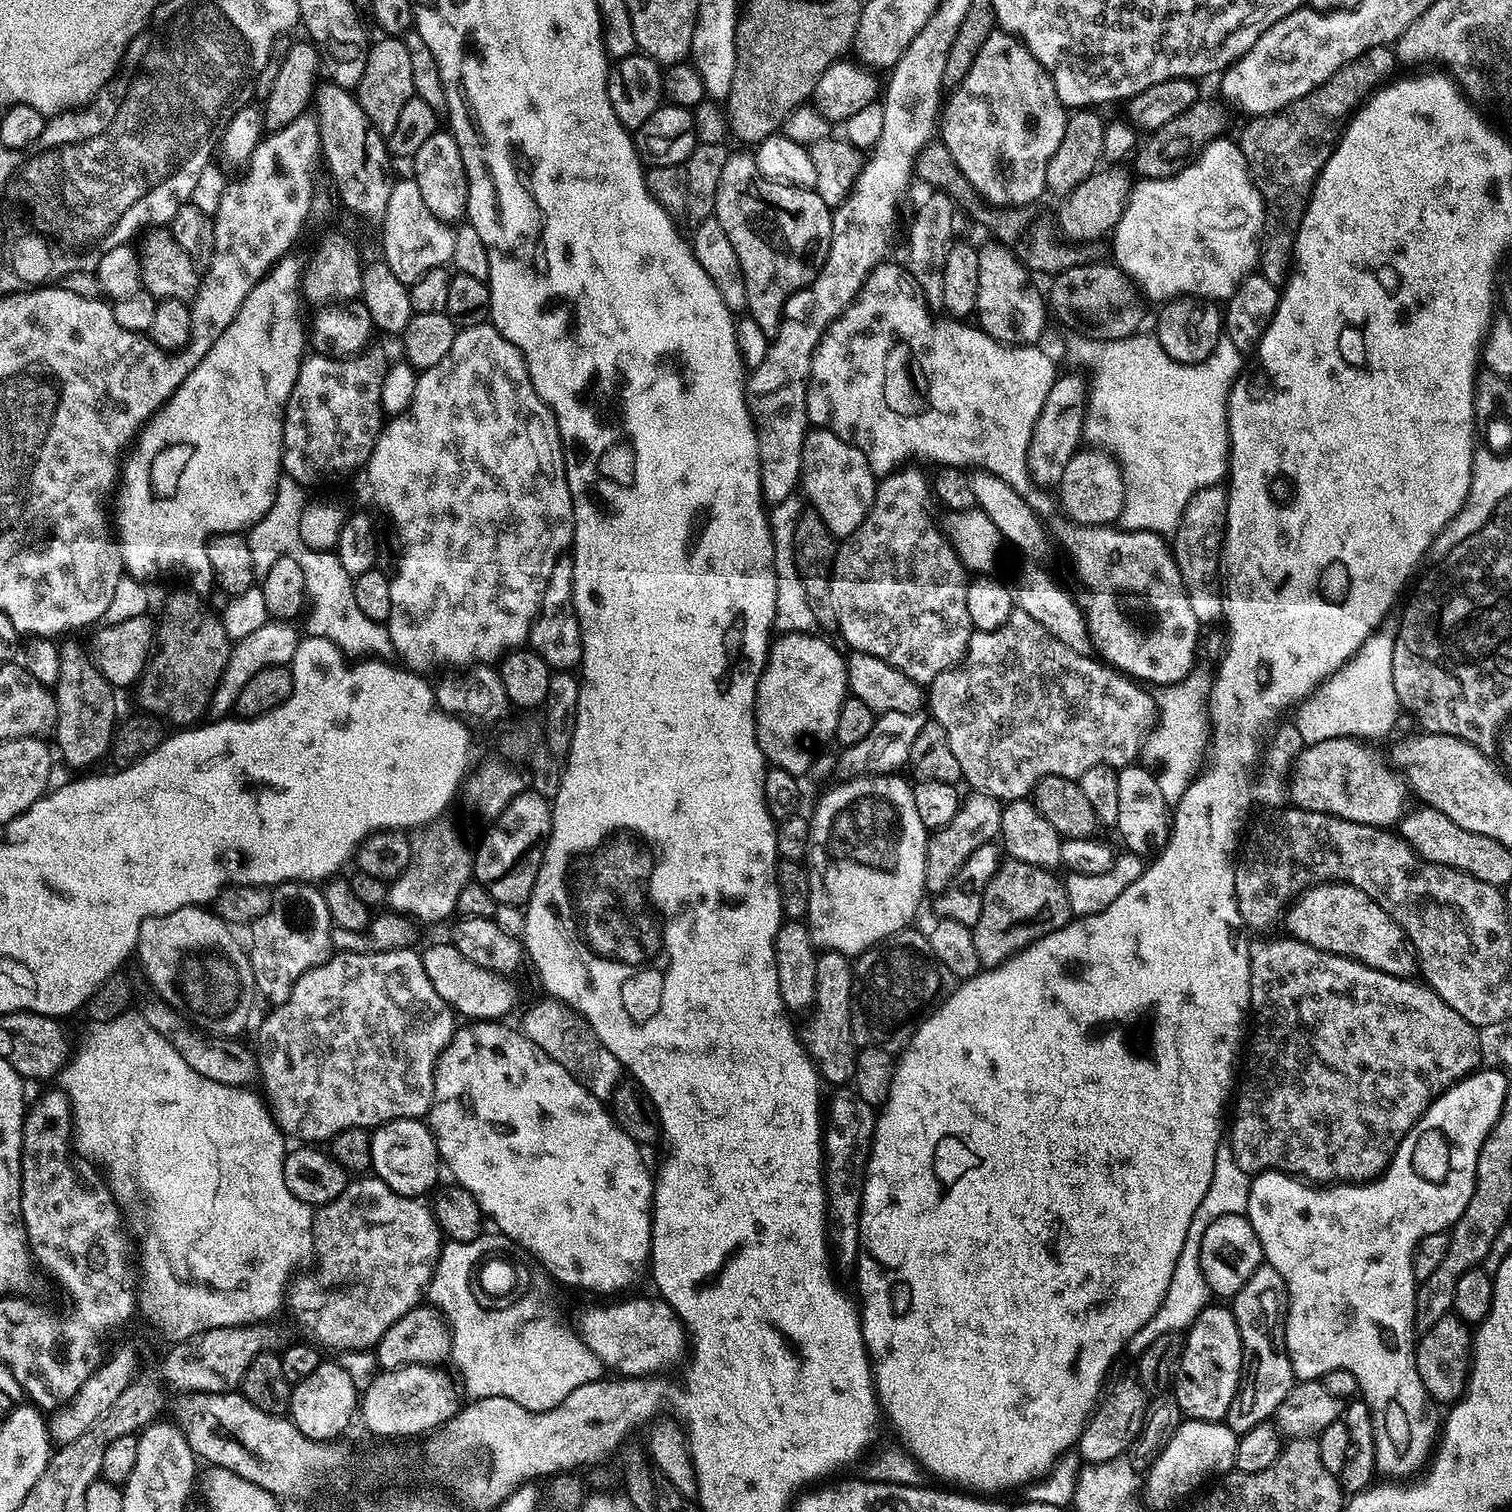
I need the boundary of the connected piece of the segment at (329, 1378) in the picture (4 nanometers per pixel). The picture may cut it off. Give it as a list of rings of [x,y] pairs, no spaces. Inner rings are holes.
[[[325,1359],[318,1366],[318,1370],[313,1370],[308,1377],[302,1378],[302,1382],[292,1385],[292,1397],[290,1398],[287,1415],[290,1417],[292,1425],[298,1430],[302,1430],[302,1434],[306,1434],[306,1438],[325,1442],[335,1441],[351,1426],[352,1420],[354,1424],[354,1417],[357,1412],[358,1389],[354,1378],[350,1378],[348,1371],[335,1359]]]

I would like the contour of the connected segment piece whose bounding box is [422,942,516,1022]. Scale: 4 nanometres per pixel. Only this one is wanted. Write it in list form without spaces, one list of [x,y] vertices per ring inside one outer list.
[[[445,942],[436,944],[433,948],[423,949],[426,978],[434,985],[434,990],[452,1007],[453,1012],[469,1021],[495,1020],[499,1021],[516,1004],[516,996],[512,993],[512,984],[507,975],[479,968],[474,962],[467,960],[458,951],[455,944]]]

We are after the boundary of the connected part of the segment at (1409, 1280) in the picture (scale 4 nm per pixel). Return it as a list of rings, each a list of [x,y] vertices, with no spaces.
[[[1477,1070],[1464,1079],[1459,1080],[1441,1094],[1441,1096],[1424,1111],[1424,1116],[1402,1138],[1398,1150],[1393,1154],[1388,1167],[1382,1175],[1371,1182],[1332,1182],[1327,1186],[1317,1186],[1312,1182],[1305,1182],[1295,1176],[1289,1176],[1286,1172],[1262,1172],[1251,1177],[1250,1198],[1248,1199],[1247,1217],[1254,1226],[1254,1234],[1258,1234],[1258,1242],[1264,1251],[1264,1260],[1278,1274],[1282,1274],[1282,1282],[1288,1291],[1288,1314],[1284,1326],[1284,1337],[1288,1347],[1288,1357],[1292,1363],[1294,1374],[1300,1380],[1320,1380],[1327,1372],[1336,1371],[1339,1368],[1349,1371],[1357,1379],[1359,1395],[1366,1402],[1366,1406],[1372,1412],[1372,1425],[1374,1426],[1374,1454],[1376,1455],[1377,1473],[1385,1477],[1402,1478],[1412,1470],[1419,1471],[1431,1451],[1434,1437],[1438,1432],[1438,1424],[1428,1417],[1428,1404],[1430,1397],[1425,1392],[1420,1379],[1417,1376],[1416,1358],[1414,1355],[1414,1302],[1416,1301],[1416,1289],[1418,1281],[1412,1261],[1419,1249],[1421,1240],[1425,1240],[1430,1234],[1451,1229],[1456,1219],[1466,1210],[1466,1202],[1470,1202],[1470,1194],[1474,1190],[1476,1181],[1476,1167],[1478,1166],[1478,1154],[1482,1150],[1482,1142],[1490,1134],[1498,1114],[1502,1110],[1502,1102],[1506,1098],[1506,1090],[1510,1086],[1510,1080],[1503,1076],[1505,1073],[1484,1072]]]

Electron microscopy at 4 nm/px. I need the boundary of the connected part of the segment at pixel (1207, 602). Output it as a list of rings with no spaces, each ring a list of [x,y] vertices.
[[[1213,486],[1203,488],[1190,498],[1187,509],[1182,514],[1182,522],[1178,530],[1171,537],[1170,547],[1176,556],[1183,582],[1188,591],[1190,606],[1194,606],[1194,614],[1200,619],[1201,625],[1208,626],[1211,620],[1219,621],[1222,616],[1222,596],[1218,591],[1218,573],[1222,568],[1222,545],[1224,543],[1224,519],[1226,518],[1226,506],[1228,494],[1223,487]]]

